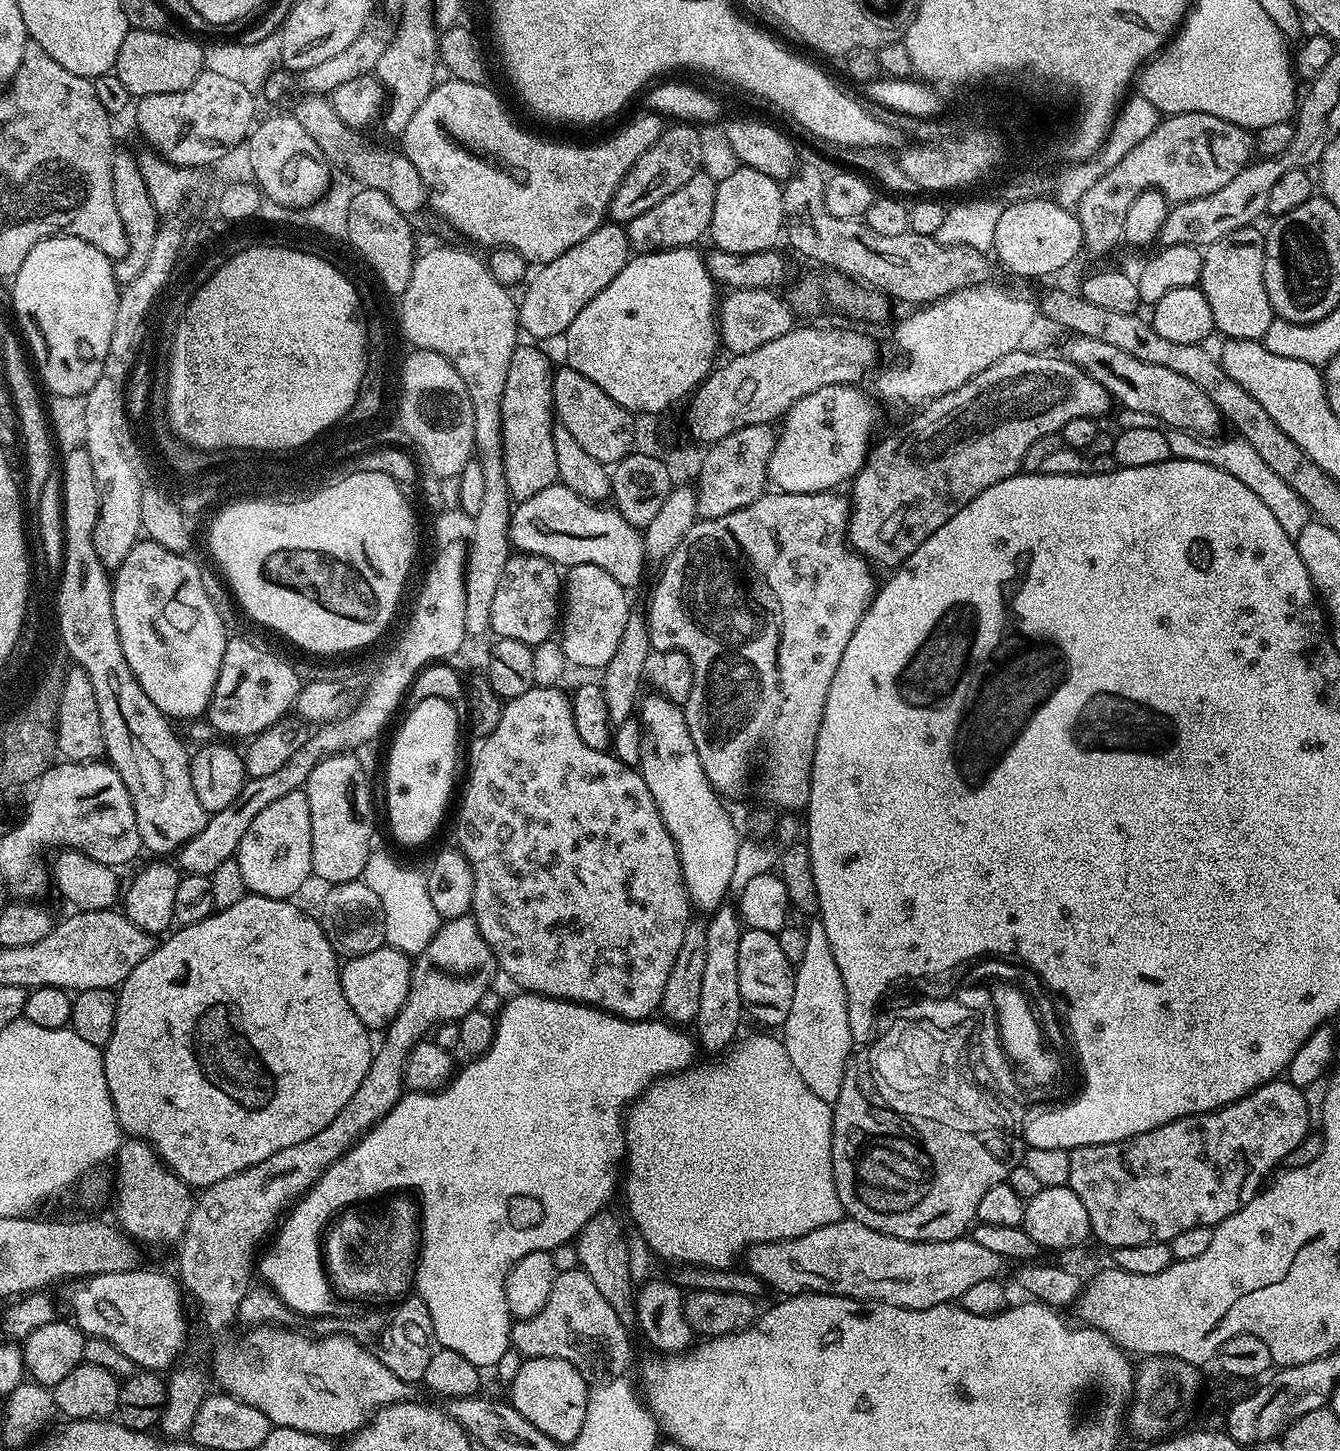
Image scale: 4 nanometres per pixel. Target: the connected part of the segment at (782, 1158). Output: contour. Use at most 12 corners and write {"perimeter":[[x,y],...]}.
{"perimeter":[[783,1039],[626,1112],[653,1257],[730,1268],[845,1215]]}

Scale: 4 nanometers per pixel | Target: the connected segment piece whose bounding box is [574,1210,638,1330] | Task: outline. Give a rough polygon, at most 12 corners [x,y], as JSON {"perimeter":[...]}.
{"perimeter":[[605,1210],[577,1236],[577,1263],[622,1326],[638,1324],[627,1241]]}

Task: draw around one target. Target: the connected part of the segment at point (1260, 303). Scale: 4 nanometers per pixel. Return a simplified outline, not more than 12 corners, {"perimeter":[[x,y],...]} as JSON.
{"perimeter":[[1239,228],[1203,249],[1217,333],[1260,340],[1274,319],[1264,241]]}

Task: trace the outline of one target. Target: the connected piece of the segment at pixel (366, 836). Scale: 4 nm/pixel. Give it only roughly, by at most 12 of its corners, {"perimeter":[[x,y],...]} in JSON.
{"perimeter":[[356,754],[310,770],[312,871],[360,880],[372,788]]}

